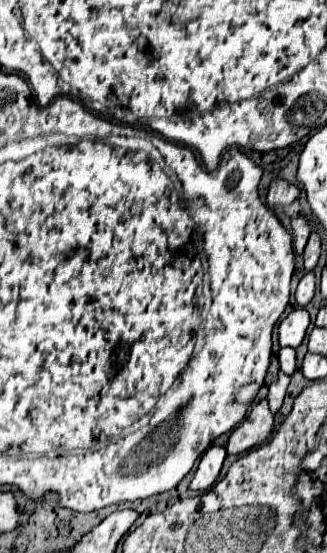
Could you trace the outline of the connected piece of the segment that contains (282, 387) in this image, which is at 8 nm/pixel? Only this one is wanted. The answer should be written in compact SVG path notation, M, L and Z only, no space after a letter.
M279 373L277 379L269 385L269 395L267 395L267 399L269 399L269 407L271 407L273 413L277 413L277 411L281 409L283 399L285 399L285 391L287 391L287 387L289 387L289 381L291 381L289 375Z

